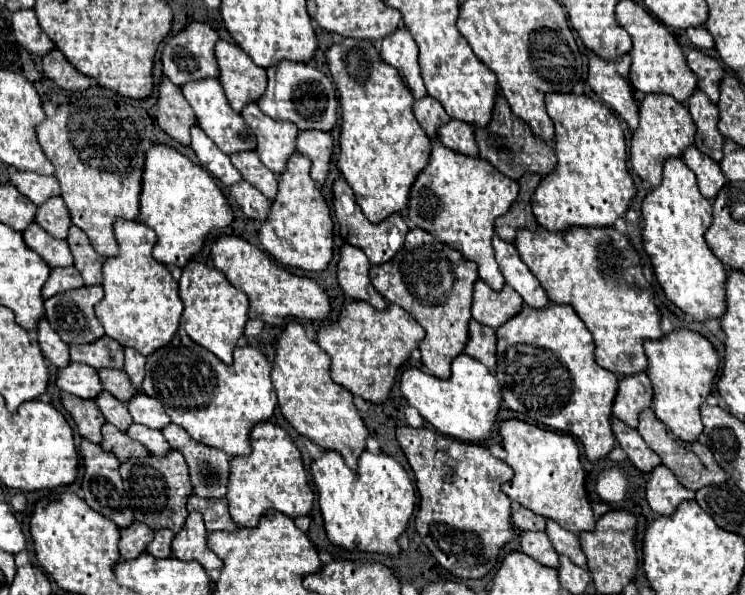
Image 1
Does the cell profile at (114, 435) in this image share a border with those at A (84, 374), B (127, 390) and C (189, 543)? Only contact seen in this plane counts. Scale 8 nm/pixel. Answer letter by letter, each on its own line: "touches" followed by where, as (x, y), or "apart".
A: apart
B: apart
C: apart

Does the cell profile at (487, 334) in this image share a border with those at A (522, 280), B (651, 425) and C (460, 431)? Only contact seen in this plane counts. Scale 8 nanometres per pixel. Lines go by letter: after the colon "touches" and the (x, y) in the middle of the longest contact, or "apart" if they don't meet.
A: apart
B: apart
C: touches (478, 361)

